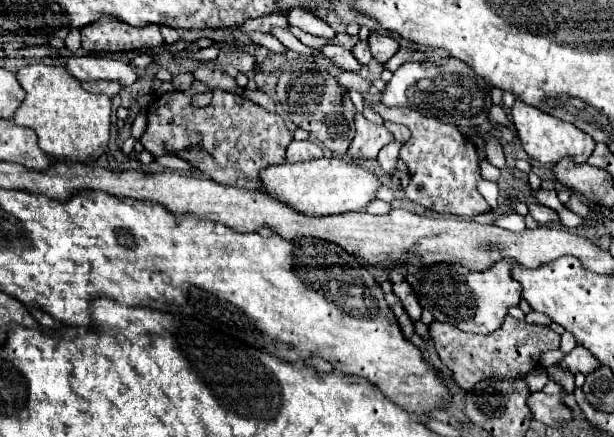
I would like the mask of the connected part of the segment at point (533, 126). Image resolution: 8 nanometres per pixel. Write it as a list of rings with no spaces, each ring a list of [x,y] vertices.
[[[516,98],[514,106],[512,106],[512,122],[516,126],[516,132],[518,132],[518,138],[522,142],[522,148],[532,156],[536,158],[538,162],[542,164],[552,164],[552,162],[558,162],[566,156],[570,156],[574,162],[586,162],[588,156],[592,154],[596,142],[592,140],[592,136],[584,134],[582,130],[578,130],[574,124],[570,122],[562,122],[558,118],[552,118],[550,114],[544,114],[542,110],[534,108],[534,106],[528,106],[526,102],[522,102],[520,98]]]

